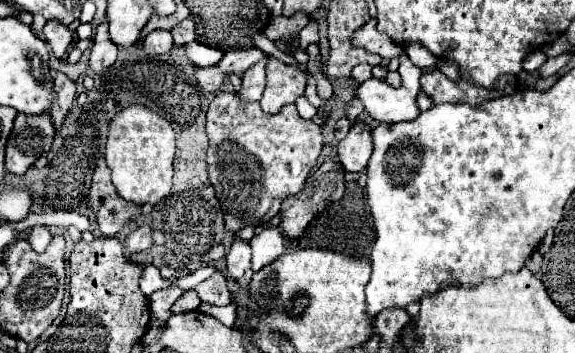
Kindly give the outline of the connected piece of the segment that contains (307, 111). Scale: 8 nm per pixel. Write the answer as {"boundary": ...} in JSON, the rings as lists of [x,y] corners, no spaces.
{"boundary":[[[305,96],[296,99],[294,105],[298,107],[298,113],[300,113],[300,117],[304,117],[304,119],[312,119],[312,117],[316,115],[316,107],[312,107],[312,103],[310,103]]]}

